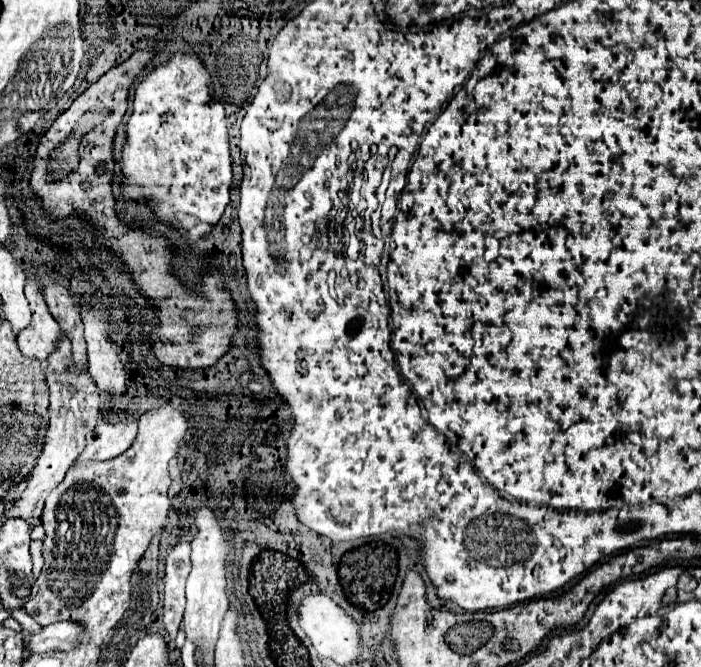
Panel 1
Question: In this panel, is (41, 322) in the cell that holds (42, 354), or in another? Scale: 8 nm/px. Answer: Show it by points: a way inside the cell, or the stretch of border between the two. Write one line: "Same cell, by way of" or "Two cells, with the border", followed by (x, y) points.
Same cell, by way of (46, 338)

